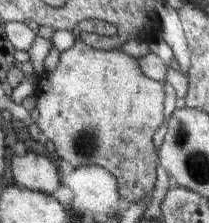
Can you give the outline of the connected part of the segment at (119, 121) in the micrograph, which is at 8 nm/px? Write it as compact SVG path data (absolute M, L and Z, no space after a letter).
M88 18L75 24L71 30L74 43L71 48L58 54L58 64L53 72L45 71L36 82L33 96L38 112L36 120L41 134L55 146L57 158L69 162L73 168L87 164L101 166L116 178L120 199L124 205L149 197L155 186L155 168L158 155L152 136L164 127L164 88L161 83L146 78L139 70L137 59L121 49L104 51L81 41L81 32L93 32L101 36L115 36L116 28L107 22Z

